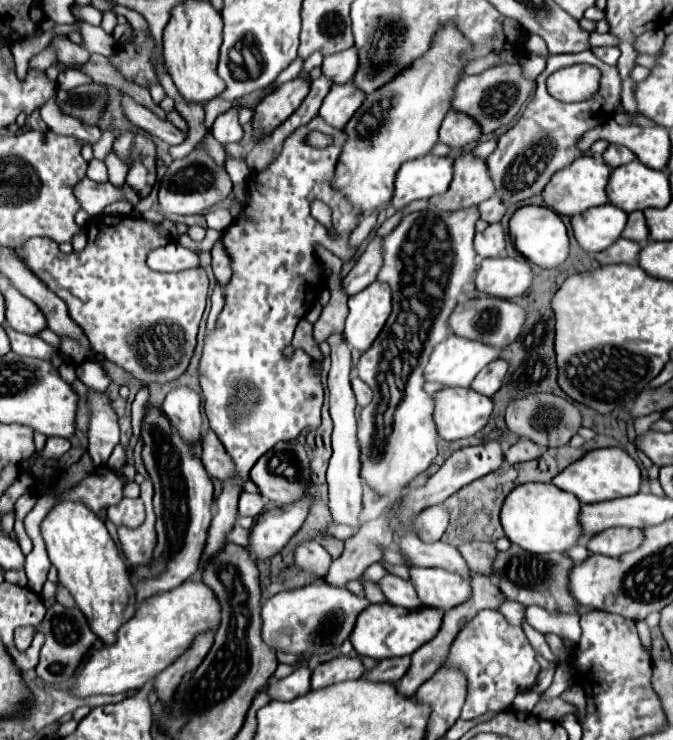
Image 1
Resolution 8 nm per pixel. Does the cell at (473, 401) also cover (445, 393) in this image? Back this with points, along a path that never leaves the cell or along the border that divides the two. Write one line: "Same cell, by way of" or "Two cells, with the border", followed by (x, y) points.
Same cell, by way of (460, 403)

